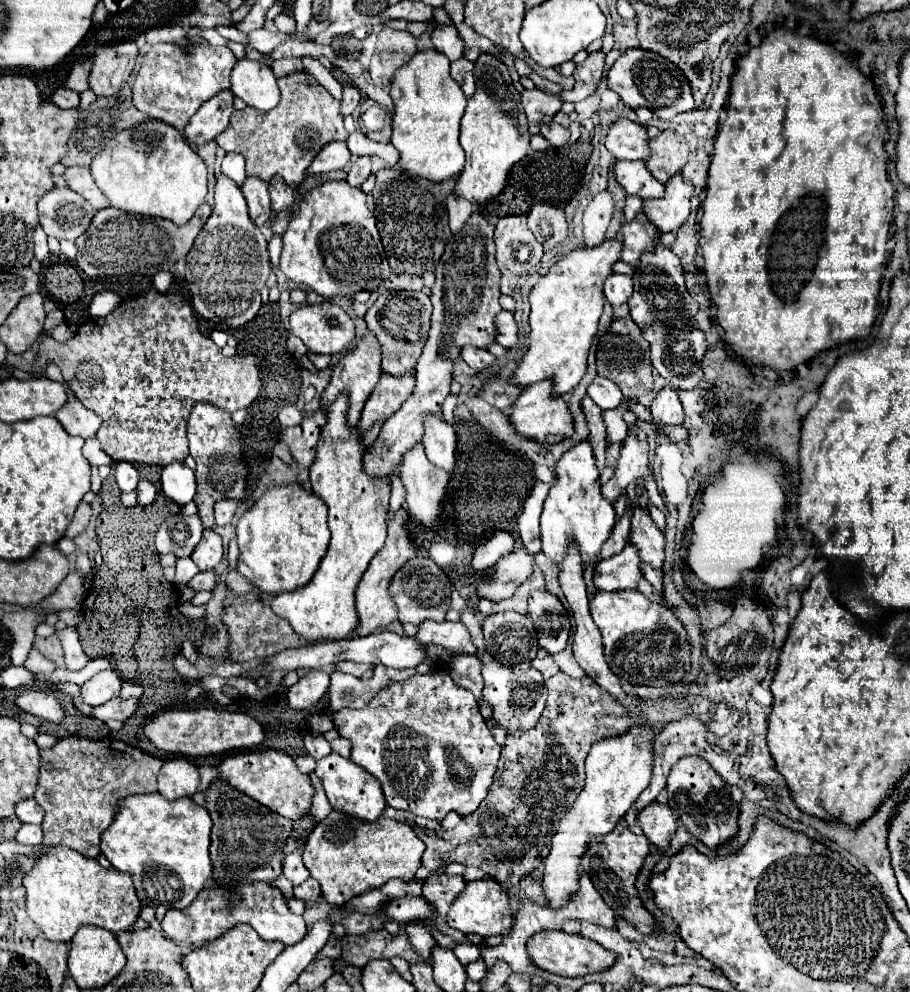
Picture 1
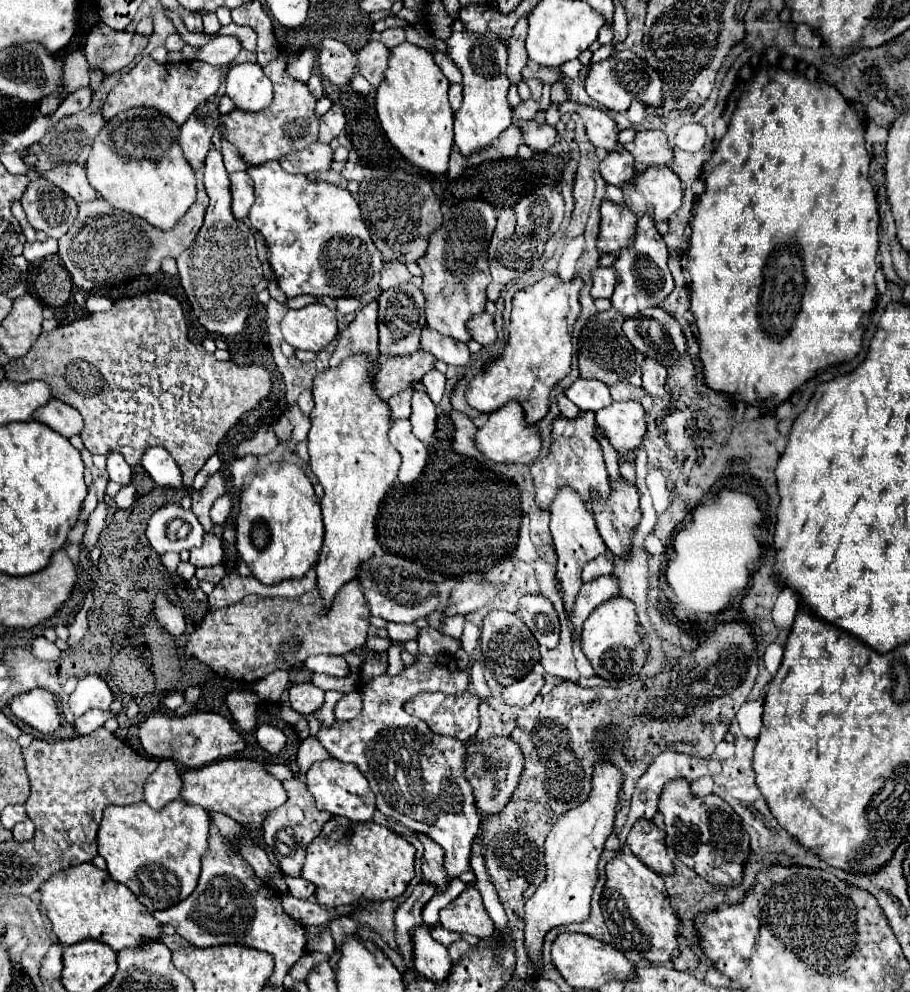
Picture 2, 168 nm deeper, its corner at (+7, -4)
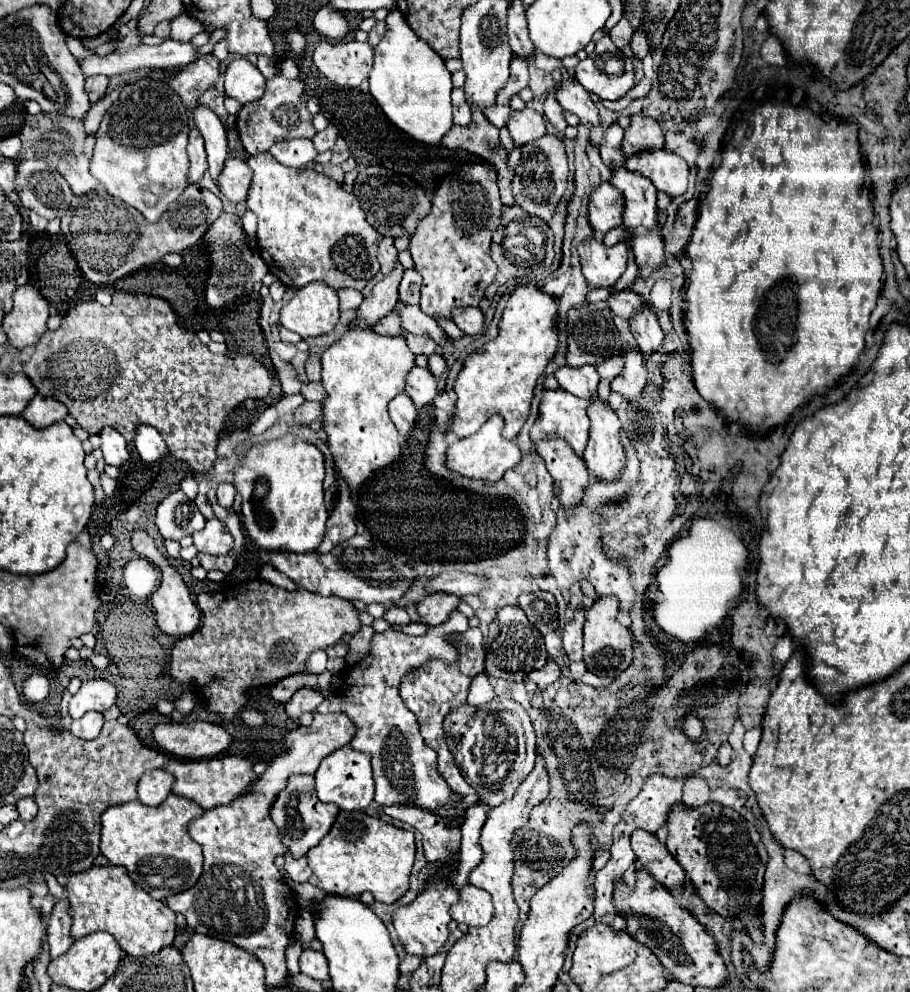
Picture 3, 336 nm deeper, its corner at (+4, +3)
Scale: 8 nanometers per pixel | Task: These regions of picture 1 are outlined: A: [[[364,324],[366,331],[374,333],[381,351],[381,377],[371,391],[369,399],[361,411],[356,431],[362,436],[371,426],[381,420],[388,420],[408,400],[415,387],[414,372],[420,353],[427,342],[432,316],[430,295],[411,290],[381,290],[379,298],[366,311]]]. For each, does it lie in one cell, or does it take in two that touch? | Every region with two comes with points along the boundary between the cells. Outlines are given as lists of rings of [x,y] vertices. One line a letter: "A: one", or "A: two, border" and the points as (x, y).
A: two, border (382, 373), (388, 372), (396, 376), (408, 373), (413, 375)

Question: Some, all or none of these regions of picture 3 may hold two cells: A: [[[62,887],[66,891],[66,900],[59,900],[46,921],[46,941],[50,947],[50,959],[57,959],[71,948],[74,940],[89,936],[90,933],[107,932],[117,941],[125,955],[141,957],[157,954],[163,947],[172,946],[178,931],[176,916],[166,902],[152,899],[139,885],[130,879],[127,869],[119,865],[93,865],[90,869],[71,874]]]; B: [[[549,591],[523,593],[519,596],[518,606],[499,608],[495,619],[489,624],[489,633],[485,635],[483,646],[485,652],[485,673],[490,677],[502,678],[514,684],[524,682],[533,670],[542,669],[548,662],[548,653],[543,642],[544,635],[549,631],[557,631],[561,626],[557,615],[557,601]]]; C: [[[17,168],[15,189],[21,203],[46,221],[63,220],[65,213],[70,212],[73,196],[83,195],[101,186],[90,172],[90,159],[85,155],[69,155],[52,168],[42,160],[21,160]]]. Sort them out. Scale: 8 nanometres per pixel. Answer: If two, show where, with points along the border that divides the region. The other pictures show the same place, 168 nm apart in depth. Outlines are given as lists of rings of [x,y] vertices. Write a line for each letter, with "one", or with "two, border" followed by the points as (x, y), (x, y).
A: two, border (67, 899), (67, 911), (71, 920), (69, 933), (73, 940)
B: two, border (517, 606), (529, 621), (542, 636)
C: two, border (56, 168), (66, 182), (74, 195)

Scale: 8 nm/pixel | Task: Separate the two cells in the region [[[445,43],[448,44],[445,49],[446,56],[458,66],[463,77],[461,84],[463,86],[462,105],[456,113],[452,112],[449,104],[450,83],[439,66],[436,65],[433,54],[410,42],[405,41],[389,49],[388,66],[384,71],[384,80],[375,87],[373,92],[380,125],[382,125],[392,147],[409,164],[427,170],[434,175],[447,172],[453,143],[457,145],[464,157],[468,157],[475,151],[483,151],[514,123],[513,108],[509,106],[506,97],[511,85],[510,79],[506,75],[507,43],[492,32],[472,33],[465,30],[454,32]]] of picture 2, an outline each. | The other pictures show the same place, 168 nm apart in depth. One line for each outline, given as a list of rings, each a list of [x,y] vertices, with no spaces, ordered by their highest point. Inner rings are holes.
[[[454,32],[448,37],[445,54],[458,66],[462,73],[462,105],[455,113],[453,143],[460,153],[468,157],[475,151],[483,151],[495,138],[499,138],[513,121],[513,111],[508,104],[508,91],[511,85],[506,75],[507,43],[492,32]]]
[[[405,41],[389,49],[384,80],[373,92],[380,125],[392,147],[409,164],[434,175],[447,172],[453,145],[455,112],[449,104],[449,86],[433,54]]]

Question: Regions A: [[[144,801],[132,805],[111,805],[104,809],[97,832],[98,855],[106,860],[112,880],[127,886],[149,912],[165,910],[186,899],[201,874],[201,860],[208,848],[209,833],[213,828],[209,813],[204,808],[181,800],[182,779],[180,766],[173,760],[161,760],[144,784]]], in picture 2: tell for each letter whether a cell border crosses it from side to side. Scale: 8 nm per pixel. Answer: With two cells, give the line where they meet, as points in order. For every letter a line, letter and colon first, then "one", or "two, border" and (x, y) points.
A: two, border (180, 798), (177, 797), (169, 801), (159, 809), (153, 809), (144, 801)

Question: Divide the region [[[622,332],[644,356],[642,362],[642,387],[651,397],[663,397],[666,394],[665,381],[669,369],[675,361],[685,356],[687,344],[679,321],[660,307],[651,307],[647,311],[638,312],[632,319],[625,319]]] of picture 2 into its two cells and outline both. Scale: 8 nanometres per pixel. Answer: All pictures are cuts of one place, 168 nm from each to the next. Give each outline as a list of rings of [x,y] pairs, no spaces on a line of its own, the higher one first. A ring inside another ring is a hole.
[[[660,307],[638,312],[625,319],[622,332],[644,357],[652,357],[666,369],[685,356],[687,344],[679,321]]]
[[[644,357],[642,362],[642,387],[651,397],[663,397],[666,394],[665,381],[669,369],[652,357]]]

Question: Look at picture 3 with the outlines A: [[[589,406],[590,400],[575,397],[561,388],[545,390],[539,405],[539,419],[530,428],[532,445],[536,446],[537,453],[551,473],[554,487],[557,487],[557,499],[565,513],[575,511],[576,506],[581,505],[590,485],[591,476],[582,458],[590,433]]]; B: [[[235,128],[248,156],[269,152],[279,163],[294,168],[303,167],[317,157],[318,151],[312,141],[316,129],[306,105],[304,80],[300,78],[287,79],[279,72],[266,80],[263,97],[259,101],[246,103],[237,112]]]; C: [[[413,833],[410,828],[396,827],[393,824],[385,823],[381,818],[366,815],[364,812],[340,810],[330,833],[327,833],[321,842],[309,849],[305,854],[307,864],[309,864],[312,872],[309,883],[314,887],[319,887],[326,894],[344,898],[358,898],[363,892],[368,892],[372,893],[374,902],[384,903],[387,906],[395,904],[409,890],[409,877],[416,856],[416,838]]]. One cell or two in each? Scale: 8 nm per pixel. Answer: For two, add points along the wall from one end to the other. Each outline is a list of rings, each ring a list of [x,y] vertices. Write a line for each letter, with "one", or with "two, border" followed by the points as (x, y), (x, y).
A: two, border (536, 446), (542, 439), (557, 436), (563, 439), (571, 447), (571, 450), (581, 458)
B: two, border (311, 139), (308, 137), (294, 137), (279, 140), (267, 151)
C: one

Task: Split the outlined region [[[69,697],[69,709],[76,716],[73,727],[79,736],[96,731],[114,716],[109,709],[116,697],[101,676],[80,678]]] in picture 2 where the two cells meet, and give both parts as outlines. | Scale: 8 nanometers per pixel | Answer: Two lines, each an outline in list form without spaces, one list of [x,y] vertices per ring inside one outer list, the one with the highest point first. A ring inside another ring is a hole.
[[[97,675],[80,678],[69,697],[69,709],[76,717],[82,716],[92,709],[109,711],[110,705],[116,698],[111,687],[106,685],[101,676]]]
[[[92,709],[84,713],[84,715],[76,717],[73,727],[79,736],[88,735],[96,729],[104,726],[109,718],[113,718],[113,714],[110,711]]]

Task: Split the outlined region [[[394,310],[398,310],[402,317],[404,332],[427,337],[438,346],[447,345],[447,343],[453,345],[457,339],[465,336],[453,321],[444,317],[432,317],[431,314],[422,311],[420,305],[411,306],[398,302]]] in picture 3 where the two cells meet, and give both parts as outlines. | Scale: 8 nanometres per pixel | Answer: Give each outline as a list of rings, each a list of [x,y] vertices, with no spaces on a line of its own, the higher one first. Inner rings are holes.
[[[398,302],[394,310],[398,310],[400,317],[402,317],[404,332],[427,337],[428,340],[433,340],[438,346],[447,345],[447,343],[453,345],[455,343],[456,340],[443,331],[444,329],[439,325],[436,317],[422,311],[420,305],[411,306]]]
[[[436,317],[437,322],[441,327],[443,327],[443,331],[447,333],[452,339],[460,339],[461,337],[465,336],[465,333],[461,331],[453,321],[449,321],[444,317]]]

